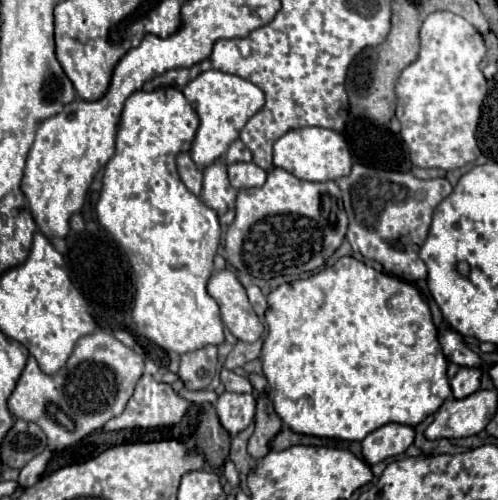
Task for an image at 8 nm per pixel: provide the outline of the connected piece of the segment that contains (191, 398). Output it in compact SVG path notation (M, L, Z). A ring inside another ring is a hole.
M186 388L179 392L179 395L185 398L190 404L201 405L202 403L209 402L215 404L218 399L218 395L214 391L189 391Z

